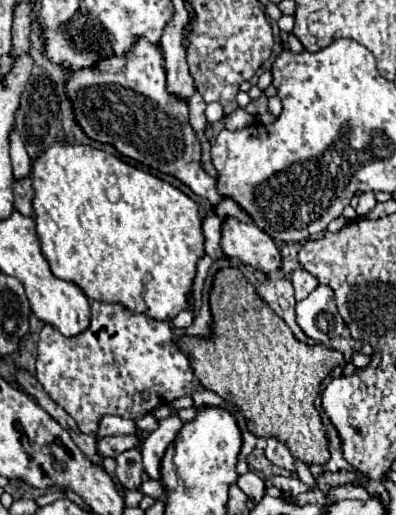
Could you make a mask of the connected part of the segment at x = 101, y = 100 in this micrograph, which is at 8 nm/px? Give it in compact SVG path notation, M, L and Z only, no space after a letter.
M139 38L133 50L121 56L107 56L101 58L95 66L83 70L67 70L65 94L73 104L73 116L81 130L95 142L111 144L121 156L137 162L147 170L155 170L161 174L175 176L185 186L189 186L197 196L207 198L213 206L223 200L223 196L215 190L215 178L207 176L201 168L201 144L195 130L189 124L189 104L187 100L167 92L167 72L163 50L157 44Z

